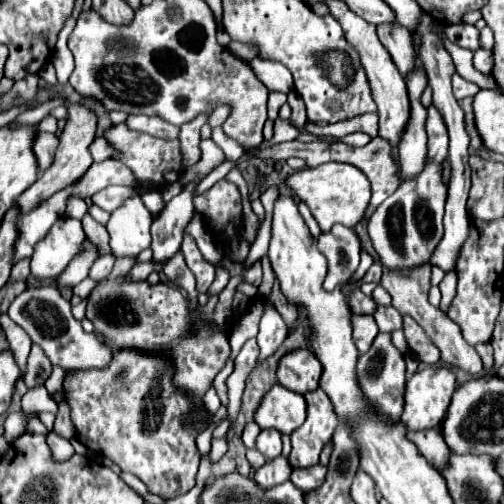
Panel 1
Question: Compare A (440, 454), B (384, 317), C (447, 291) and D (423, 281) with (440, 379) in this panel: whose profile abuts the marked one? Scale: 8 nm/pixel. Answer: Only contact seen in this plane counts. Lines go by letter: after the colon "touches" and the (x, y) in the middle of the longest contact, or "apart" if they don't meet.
A: touches (424, 429)
B: apart
C: apart
D: touches (447, 365)

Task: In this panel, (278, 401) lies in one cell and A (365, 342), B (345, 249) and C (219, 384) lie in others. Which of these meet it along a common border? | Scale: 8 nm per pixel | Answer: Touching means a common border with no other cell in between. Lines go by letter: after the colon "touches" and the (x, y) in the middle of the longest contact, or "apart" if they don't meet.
A: apart
B: apart
C: apart

